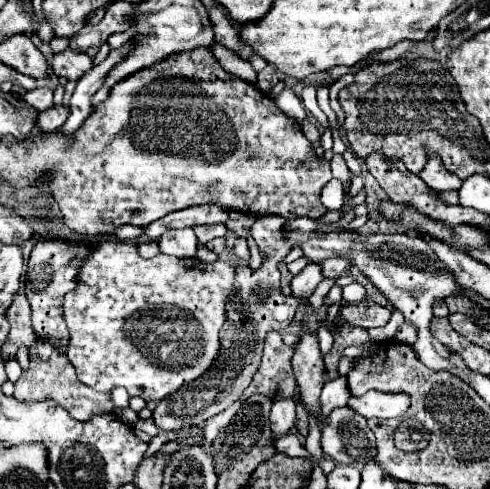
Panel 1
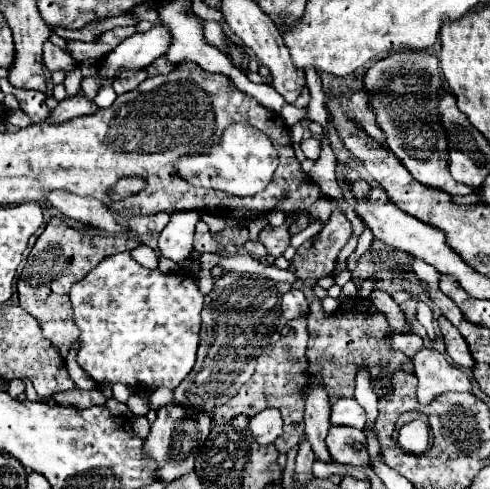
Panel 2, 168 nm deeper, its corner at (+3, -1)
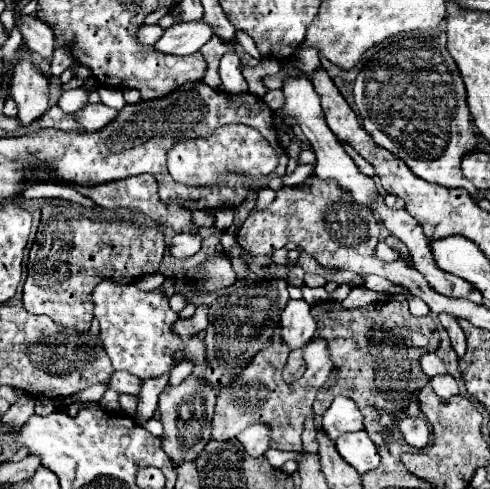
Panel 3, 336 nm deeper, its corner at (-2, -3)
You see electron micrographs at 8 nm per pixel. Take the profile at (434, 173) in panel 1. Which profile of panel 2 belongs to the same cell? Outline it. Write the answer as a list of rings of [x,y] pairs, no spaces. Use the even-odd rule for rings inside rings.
[[[395,52],[385,56],[383,60],[377,60],[367,68],[363,74],[363,88],[371,96],[371,110],[375,110],[375,118],[379,122],[379,128],[387,134],[387,148],[403,162],[403,166],[413,174],[415,180],[419,180],[425,186],[439,188],[451,196],[467,196],[473,192],[471,186],[455,182],[447,170],[447,134],[439,118],[439,94],[445,86],[441,78],[439,58],[435,54],[427,52]]]

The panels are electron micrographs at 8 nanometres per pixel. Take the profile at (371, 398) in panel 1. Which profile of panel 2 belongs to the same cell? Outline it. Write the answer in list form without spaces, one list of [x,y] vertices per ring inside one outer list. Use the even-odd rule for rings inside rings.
[[[339,398],[331,406],[331,424],[333,426],[365,426],[365,410],[357,404],[355,398]]]

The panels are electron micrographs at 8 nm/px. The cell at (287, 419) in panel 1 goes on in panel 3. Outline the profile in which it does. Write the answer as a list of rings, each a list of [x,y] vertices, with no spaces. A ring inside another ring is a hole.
[[[252,424],[244,432],[240,432],[238,440],[244,444],[250,456],[262,456],[270,446],[272,428],[268,424]]]

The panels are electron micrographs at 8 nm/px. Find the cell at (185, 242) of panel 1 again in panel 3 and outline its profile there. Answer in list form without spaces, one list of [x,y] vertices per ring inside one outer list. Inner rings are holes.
[[[176,234],[170,242],[170,256],[174,258],[188,258],[196,254],[202,246],[202,238],[194,234]]]

